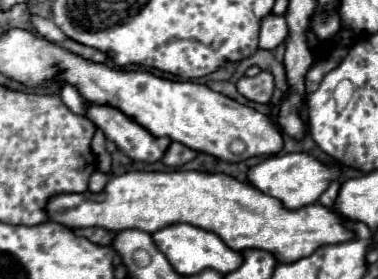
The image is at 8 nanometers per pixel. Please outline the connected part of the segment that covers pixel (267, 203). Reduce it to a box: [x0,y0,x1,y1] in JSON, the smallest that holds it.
[46,171,352,263]

